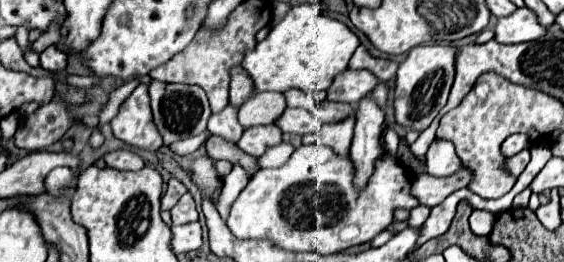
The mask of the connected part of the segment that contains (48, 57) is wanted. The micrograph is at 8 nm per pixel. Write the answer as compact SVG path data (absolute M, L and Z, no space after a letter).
M49 46L49 48L41 54L41 66L43 66L45 70L55 72L55 74L65 72L65 68L67 68L67 54L61 52L61 50L57 50L55 46Z

